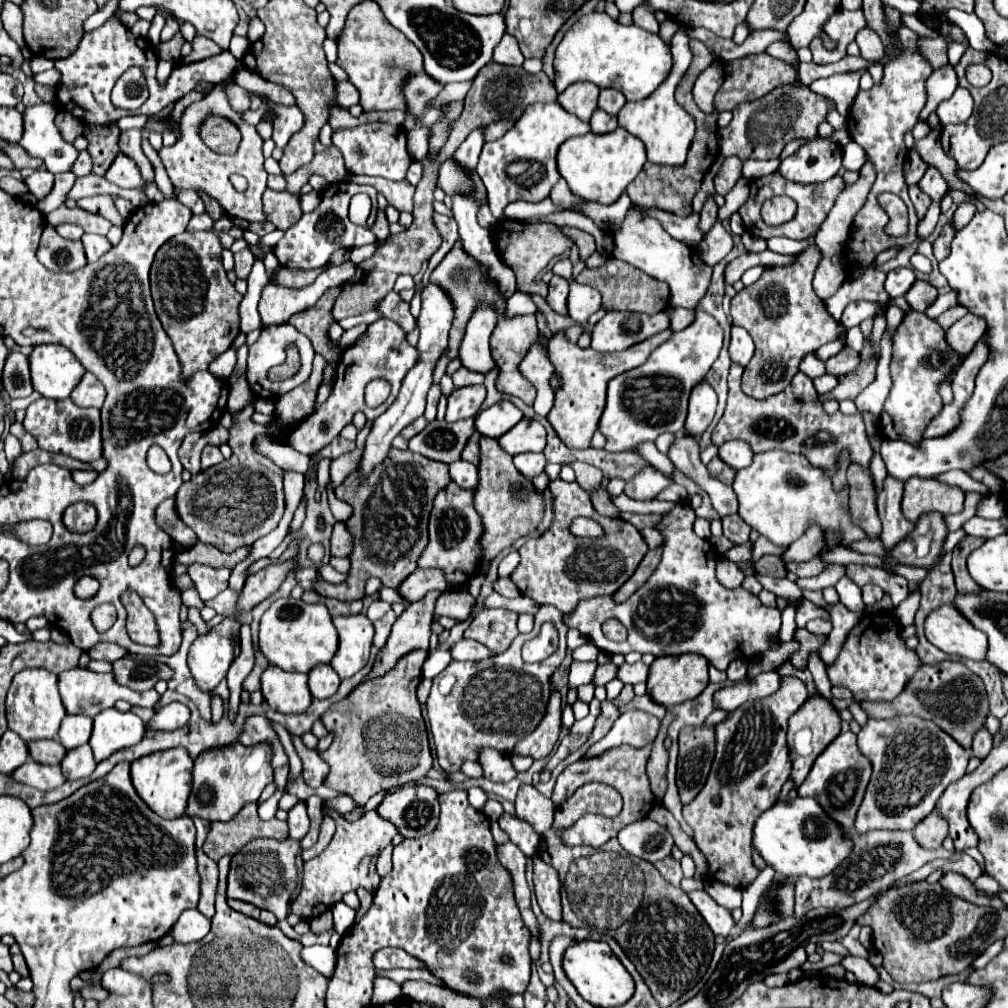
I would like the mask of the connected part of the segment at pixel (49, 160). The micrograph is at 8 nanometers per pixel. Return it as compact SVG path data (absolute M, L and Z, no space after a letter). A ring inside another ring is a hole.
M36 104L36 106L26 106L22 112L22 120L24 120L24 134L22 134L22 142L20 146L28 150L30 156L38 156L44 160L48 172L68 172L74 164L74 160L78 158L78 150L64 142L58 128L54 126L54 116L56 116L56 108L52 104Z

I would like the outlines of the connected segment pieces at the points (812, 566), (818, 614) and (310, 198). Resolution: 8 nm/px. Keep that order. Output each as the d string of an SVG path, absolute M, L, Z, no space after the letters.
M814 556L808 562L786 562L786 570L794 572L798 578L812 578L818 576L826 568L826 562L820 556Z
M802 600L800 608L798 608L798 612L796 612L796 624L798 624L800 628L804 628L806 622L808 622L808 620L814 620L814 618L830 620L830 614L828 614L824 608L820 608L820 606L816 606L816 604L808 602L808 600Z
M316 190L308 192L308 194L300 196L300 202L302 202L302 210L304 210L304 212L312 212L314 208L318 208L318 202L320 202L320 192L316 192Z

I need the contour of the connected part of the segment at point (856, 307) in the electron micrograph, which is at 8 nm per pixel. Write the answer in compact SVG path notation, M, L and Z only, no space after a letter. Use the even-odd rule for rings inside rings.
M852 302L842 312L840 322L844 328L852 328L852 326L858 326L866 318L874 318L878 310L880 310L880 306L874 302Z

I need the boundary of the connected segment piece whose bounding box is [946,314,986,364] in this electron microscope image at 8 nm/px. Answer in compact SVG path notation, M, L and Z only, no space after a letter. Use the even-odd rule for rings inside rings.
M966 314L962 320L958 320L946 330L946 342L958 354L960 364L972 352L974 344L984 336L984 330L986 322L974 314Z

